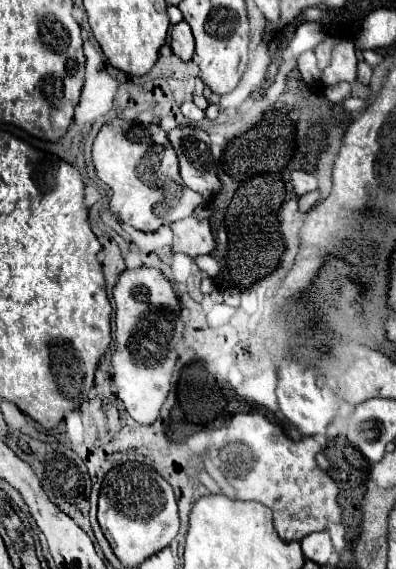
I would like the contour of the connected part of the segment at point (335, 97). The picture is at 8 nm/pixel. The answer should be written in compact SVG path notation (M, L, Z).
M337 83L333 87L327 87L325 95L331 103L343 103L347 97L351 97L351 85L349 83Z

